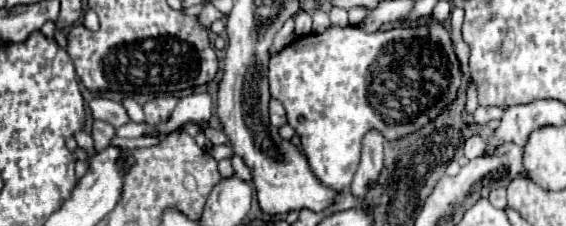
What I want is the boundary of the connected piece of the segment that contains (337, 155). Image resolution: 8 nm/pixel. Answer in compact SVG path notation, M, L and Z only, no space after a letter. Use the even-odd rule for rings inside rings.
M418 21L418 25L400 23L392 29L378 29L374 33L366 33L358 25L348 25L328 27L324 33L318 35L304 35L270 59L268 81L272 99L278 99L284 105L288 125L302 137L302 151L316 177L320 177L320 181L324 181L324 185L332 189L348 191L358 171L364 135L376 129L384 135L386 141L396 141L406 135L418 133L422 127L434 121L450 103L456 101L464 75L460 71L460 61L454 53L454 43L448 29L438 21ZM396 41L406 47L406 61L400 59L400 65L392 65L392 61L382 61L382 57L388 53L390 47L394 47Z

